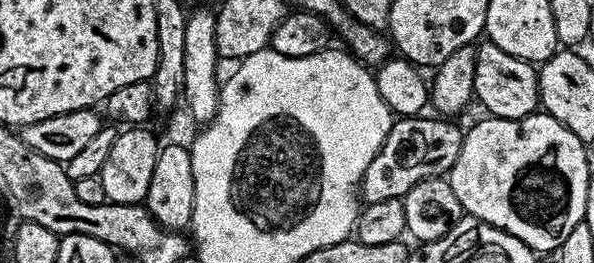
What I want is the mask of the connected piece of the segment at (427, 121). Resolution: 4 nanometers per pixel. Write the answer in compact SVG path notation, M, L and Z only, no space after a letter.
M428 115L402 116L394 120L381 149L363 174L360 196L366 204L400 199L421 180L440 178L448 174L460 156L464 132L443 117Z

